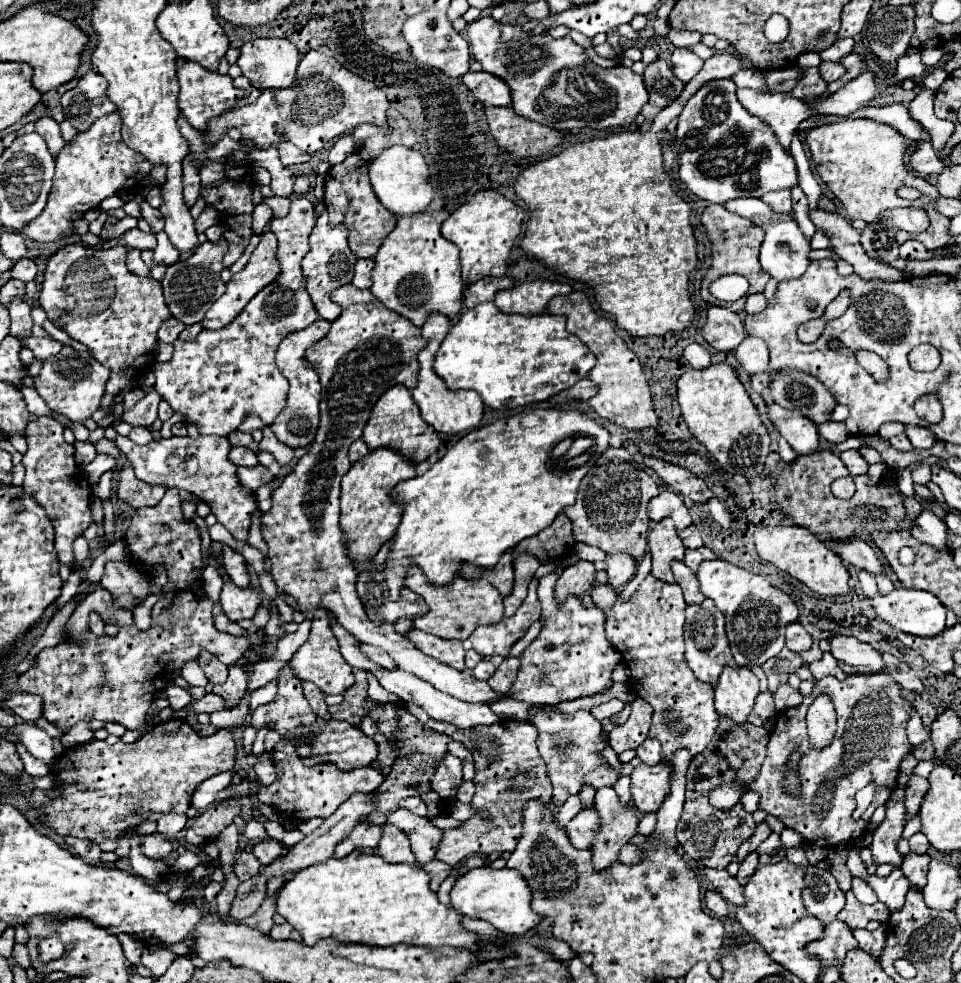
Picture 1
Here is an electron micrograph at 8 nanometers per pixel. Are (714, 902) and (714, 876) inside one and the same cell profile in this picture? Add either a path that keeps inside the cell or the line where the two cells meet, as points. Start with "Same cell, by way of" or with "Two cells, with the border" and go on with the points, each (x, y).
Two cells, with the border (712, 889), (716, 890), (725, 900), (727, 900), (728, 905), (730, 906)

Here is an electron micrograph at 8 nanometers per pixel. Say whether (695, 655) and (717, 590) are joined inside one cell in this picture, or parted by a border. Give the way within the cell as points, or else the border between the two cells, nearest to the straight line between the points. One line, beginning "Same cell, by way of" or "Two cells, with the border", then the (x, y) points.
Two cells, with the border (707, 598), (712, 599), (712, 601), (714, 601), (714, 603), (716, 604), (716, 607), (724, 614), (725, 630), (732, 655), (734, 656), (734, 665)

